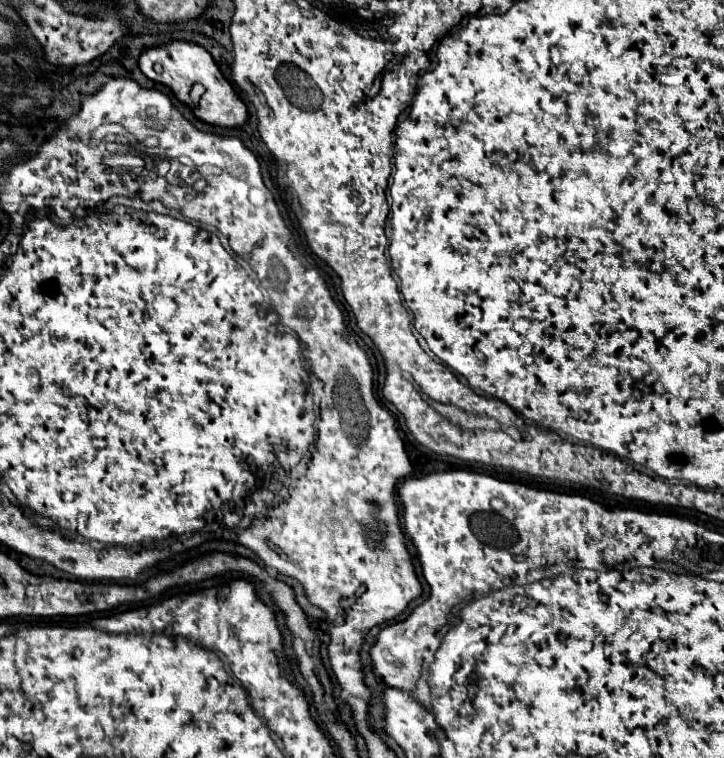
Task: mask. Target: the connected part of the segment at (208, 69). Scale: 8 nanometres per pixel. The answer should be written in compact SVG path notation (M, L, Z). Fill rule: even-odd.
M174 41L174 43L166 43L162 47L150 47L150 51L144 51L140 55L140 69L142 73L156 81L156 83L164 83L168 85L174 95L192 107L194 115L210 125L220 125L220 127L242 127L248 119L248 111L246 105L238 99L236 91L232 89L232 85L224 79L224 75L220 73L220 69L216 67L212 55L200 47L198 43L188 43L188 41ZM194 83L202 83L204 85L204 95L200 97L200 101L194 105L188 97L190 87Z

